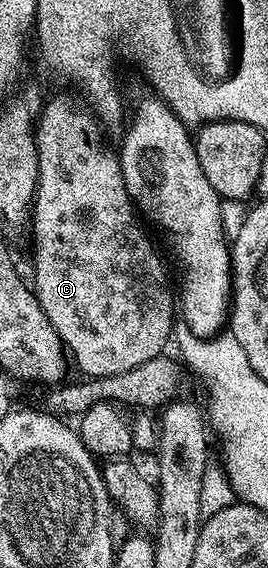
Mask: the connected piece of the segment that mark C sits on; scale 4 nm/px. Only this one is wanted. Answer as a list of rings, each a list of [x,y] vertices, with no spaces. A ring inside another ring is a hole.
[[[57,94],[53,99],[46,101],[41,108],[41,116],[37,119],[37,155],[39,156],[39,172],[37,173],[37,192],[33,195],[33,204],[31,207],[31,227],[33,226],[33,282],[31,278],[31,289],[34,294],[37,295],[39,304],[43,308],[43,312],[47,316],[47,320],[51,320],[51,328],[55,328],[55,332],[59,336],[59,340],[65,345],[68,357],[71,359],[72,365],[73,362],[82,370],[82,375],[85,378],[110,378],[116,374],[122,374],[123,372],[131,372],[131,368],[139,368],[139,364],[147,364],[147,360],[152,358],[162,357],[165,345],[169,342],[169,333],[173,330],[173,314],[175,318],[175,290],[169,287],[169,274],[165,271],[165,262],[161,259],[161,254],[159,251],[153,247],[153,242],[149,239],[149,234],[145,231],[146,223],[142,221],[139,217],[139,211],[136,206],[133,205],[131,196],[127,192],[127,184],[123,180],[123,172],[121,171],[121,159],[119,157],[118,151],[113,150],[111,147],[105,143],[105,134],[106,131],[103,129],[102,123],[99,121],[96,113],[88,105],[85,106],[77,98],[72,98],[69,94]]]

